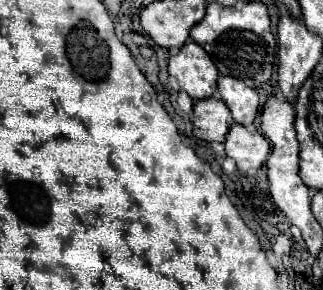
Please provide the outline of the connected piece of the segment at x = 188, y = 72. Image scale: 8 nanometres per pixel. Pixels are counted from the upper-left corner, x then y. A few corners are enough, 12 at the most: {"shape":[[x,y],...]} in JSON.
{"shape":[[193,40],[169,58],[169,74],[193,100],[217,90],[219,72]]}

